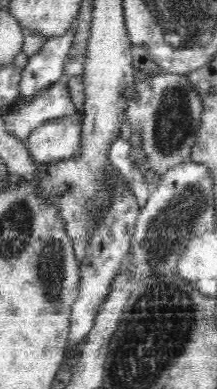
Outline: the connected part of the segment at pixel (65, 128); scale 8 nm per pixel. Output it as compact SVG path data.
M83 113L51 119L34 128L23 139L33 160L50 163L70 159L80 148Z

